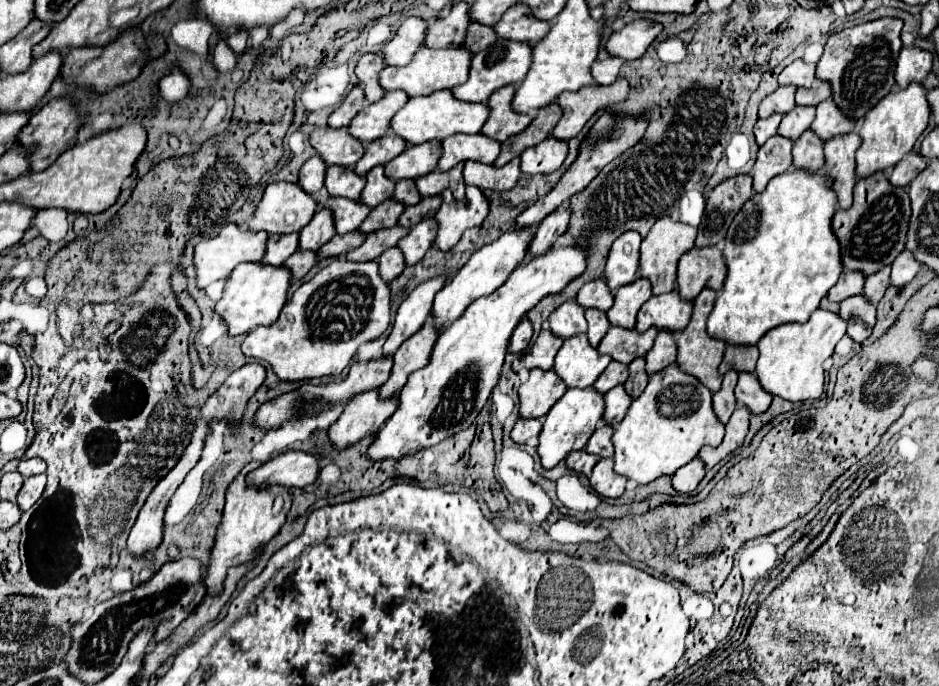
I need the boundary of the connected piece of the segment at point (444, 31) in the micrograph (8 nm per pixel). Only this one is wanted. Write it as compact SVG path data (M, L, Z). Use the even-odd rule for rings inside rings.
M458 2L452 6L450 14L442 14L436 24L430 24L426 46L428 48L456 48L464 42L468 32L470 18L470 4Z

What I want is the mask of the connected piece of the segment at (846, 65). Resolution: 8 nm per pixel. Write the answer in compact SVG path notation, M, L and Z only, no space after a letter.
M878 18L874 22L864 22L830 34L824 54L816 66L816 76L832 84L832 98L848 116L860 120L880 98L884 98L894 88L896 56L902 48L902 26L904 22L900 18Z

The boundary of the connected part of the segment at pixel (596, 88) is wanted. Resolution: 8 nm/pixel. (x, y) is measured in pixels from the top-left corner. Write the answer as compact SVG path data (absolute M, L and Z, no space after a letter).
M618 78L610 86L592 84L576 92L564 92L558 96L558 104L562 106L564 114L556 124L552 136L560 140L574 138L598 110L606 110L618 102L624 102L628 98L628 92L630 84L624 78Z

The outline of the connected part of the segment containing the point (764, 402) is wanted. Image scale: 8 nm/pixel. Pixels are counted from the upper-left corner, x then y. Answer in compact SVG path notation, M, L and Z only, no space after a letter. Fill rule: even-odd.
M740 372L738 386L736 386L736 400L740 406L748 406L752 414L762 414L770 402L772 396L760 388L760 382L756 380L754 372Z

